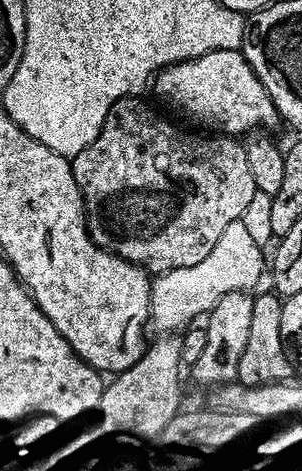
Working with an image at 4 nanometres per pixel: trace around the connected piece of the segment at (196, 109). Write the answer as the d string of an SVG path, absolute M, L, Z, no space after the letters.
M219 49L211 53L203 53L198 59L188 59L182 63L173 63L170 67L164 67L152 80L151 91L154 91L159 98L166 99L179 114L190 115L198 123L196 124L198 128L209 133L224 132L230 137L245 137L254 129L269 129L265 127L271 126L275 121L278 122L279 119L277 106L271 101L255 69L251 69L251 65L240 50Z

